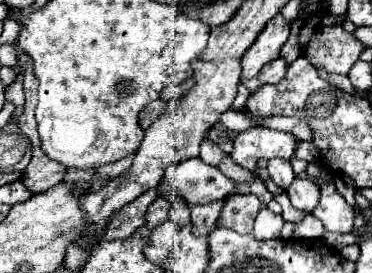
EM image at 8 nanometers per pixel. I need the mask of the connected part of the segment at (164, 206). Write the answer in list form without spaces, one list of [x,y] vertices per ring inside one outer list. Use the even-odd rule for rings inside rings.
[[[158,196],[158,198],[150,204],[150,208],[148,208],[148,212],[146,212],[146,226],[148,226],[148,228],[156,228],[156,226],[162,224],[164,220],[168,220],[168,214],[170,214],[170,202],[168,202],[166,198]]]

